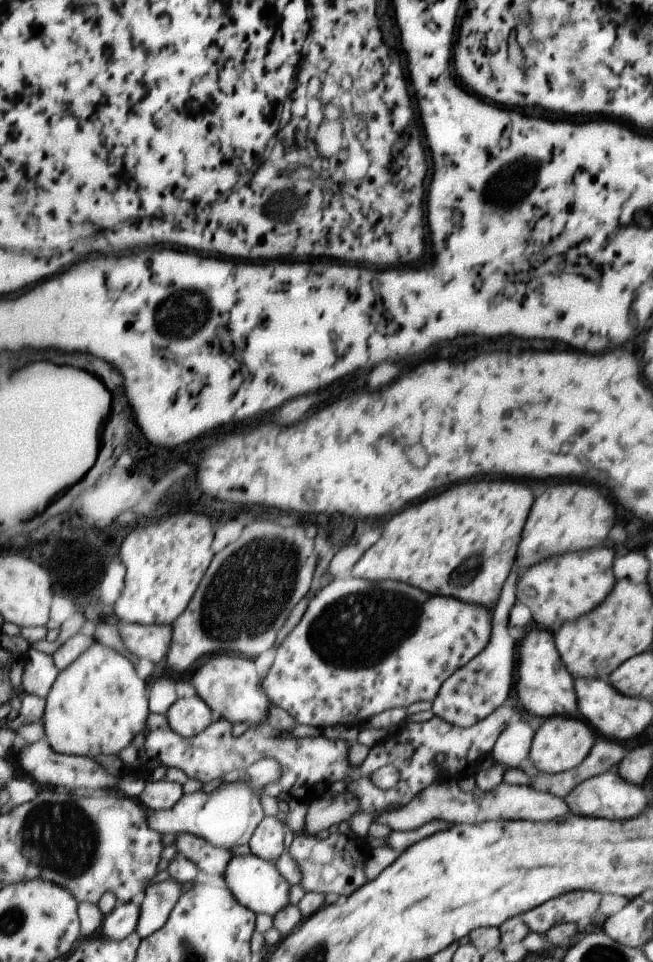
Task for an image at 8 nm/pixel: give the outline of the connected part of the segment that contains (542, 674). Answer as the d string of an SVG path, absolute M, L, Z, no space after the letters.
M531 625L517 652L517 680L515 694L518 698L518 708L527 710L539 718L573 717L577 716L577 696L574 690L573 676L563 666L557 647L554 645L554 635L543 627Z

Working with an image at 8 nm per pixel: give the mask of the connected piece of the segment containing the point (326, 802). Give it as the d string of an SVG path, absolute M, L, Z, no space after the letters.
M349 791L334 797L326 796L310 804L306 830L311 835L326 835L361 811L360 800Z

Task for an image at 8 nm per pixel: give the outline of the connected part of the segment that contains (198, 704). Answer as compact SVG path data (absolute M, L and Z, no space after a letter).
M198 694L180 698L168 710L167 720L181 736L192 737L202 733L213 724L211 707Z

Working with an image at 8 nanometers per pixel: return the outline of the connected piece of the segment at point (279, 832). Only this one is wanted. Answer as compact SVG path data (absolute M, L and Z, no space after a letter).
M265 816L250 840L250 850L268 861L275 861L285 849L286 825L276 817Z

